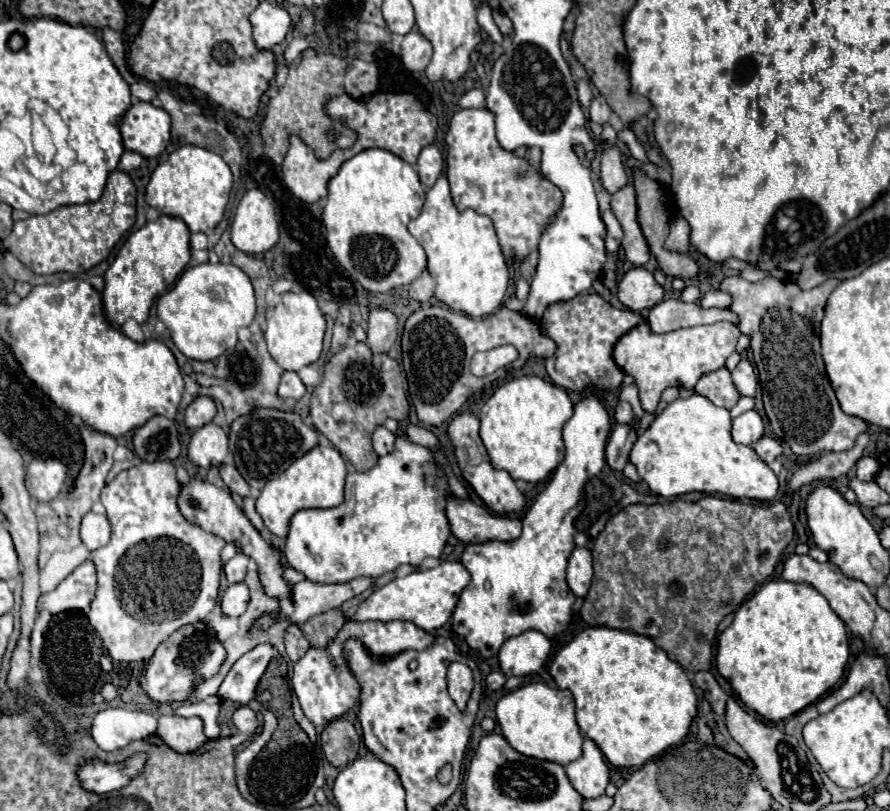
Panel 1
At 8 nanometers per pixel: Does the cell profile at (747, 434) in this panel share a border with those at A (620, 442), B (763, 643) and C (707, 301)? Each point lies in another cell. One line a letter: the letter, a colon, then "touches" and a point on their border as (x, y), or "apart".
A: apart
B: apart
C: apart

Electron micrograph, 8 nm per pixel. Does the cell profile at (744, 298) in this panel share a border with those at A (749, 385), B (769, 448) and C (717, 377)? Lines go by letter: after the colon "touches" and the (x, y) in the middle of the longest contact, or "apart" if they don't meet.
A: touches (756, 374)
B: touches (776, 438)
C: apart

